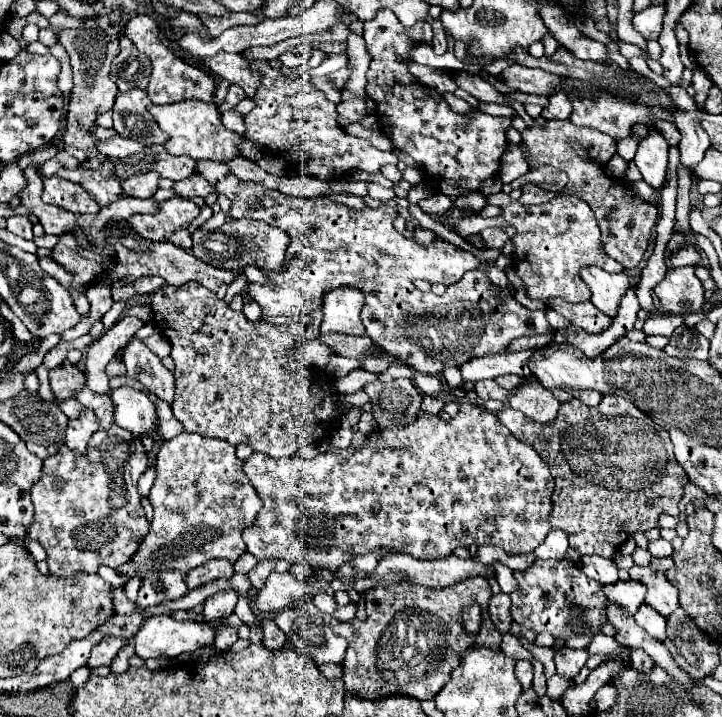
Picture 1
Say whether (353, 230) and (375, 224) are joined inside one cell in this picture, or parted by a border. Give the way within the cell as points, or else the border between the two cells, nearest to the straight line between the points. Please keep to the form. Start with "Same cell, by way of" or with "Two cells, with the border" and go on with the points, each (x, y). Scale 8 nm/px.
Same cell, by way of (371, 232)

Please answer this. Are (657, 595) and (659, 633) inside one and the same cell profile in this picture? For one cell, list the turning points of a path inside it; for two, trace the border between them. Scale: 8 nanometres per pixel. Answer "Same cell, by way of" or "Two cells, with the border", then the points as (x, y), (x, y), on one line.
Two cells, with the border (645, 603), (648, 606), (650, 606), (650, 608), (653, 608), (656, 612), (659, 612), (659, 615), (665, 616), (666, 618)

